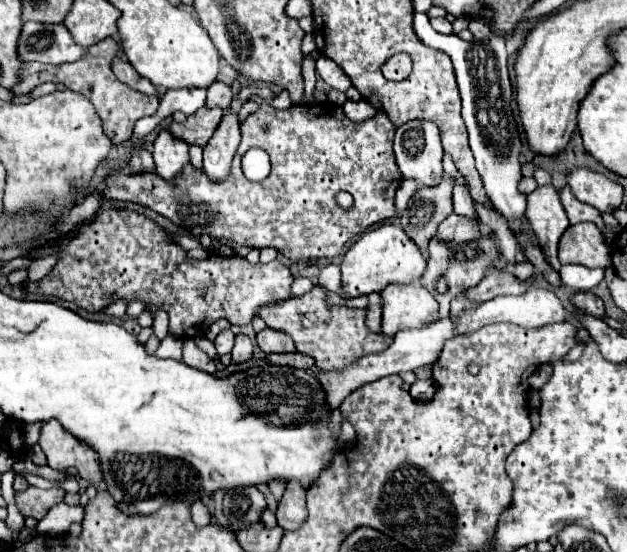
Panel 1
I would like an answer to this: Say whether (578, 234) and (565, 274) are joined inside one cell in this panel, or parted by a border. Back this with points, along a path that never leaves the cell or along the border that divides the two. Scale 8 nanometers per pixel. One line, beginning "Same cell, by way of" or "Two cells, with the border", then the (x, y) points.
Two cells, with the border (563, 265), (582, 265), (586, 266), (586, 268), (606, 269)

